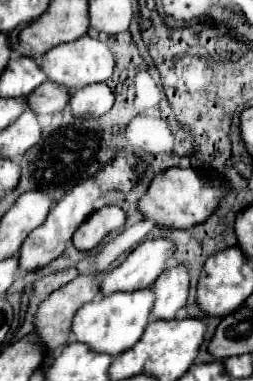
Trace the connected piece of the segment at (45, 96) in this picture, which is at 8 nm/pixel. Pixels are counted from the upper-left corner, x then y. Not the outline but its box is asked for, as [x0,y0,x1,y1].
[27,81,69,115]

